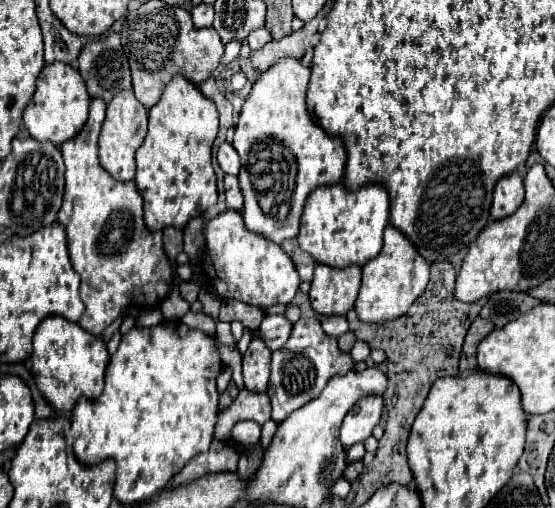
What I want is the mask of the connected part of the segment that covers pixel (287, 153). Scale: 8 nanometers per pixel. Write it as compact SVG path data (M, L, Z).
M286 57L272 65L254 81L232 143L242 163L238 183L244 195L244 223L248 231L274 243L294 239L306 197L316 187L340 183L344 175L344 143L324 133L306 109L308 81L310 67L304 67L298 59Z

